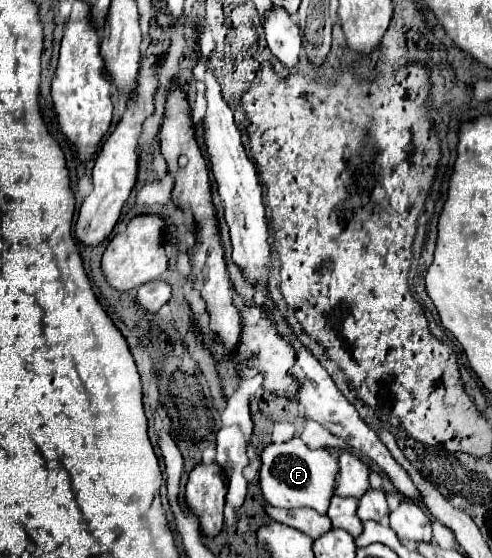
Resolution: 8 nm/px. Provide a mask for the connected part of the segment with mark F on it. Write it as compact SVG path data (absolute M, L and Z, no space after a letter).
M294 437L286 443L266 445L260 459L260 489L266 503L282 509L312 507L318 513L326 513L338 473L338 459L334 459L326 449L310 449L300 437Z

